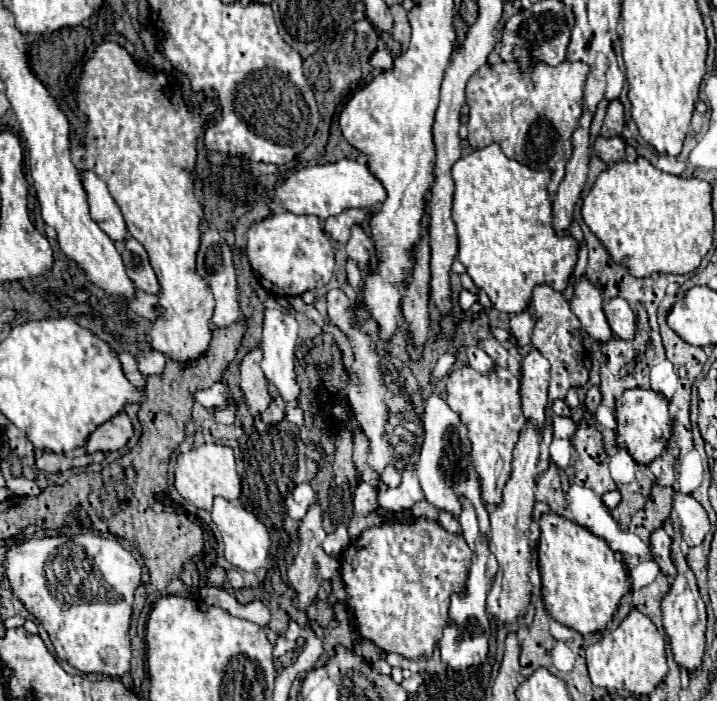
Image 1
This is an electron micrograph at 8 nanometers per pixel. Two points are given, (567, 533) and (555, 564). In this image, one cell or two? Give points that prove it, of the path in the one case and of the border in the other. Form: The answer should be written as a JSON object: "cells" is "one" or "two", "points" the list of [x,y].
{"cells":"one","points":[[556,548]]}

